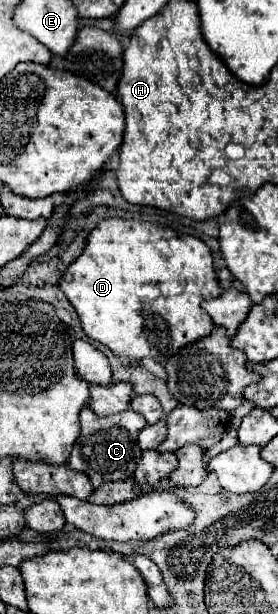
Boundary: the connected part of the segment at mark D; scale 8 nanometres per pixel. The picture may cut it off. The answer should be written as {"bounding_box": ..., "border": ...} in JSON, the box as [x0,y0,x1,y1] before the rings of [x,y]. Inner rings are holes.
{"bounding_box":[60,218,222,364],"border":[[[104,218],[100,220],[100,224],[88,234],[86,238],[86,246],[84,246],[84,252],[66,268],[66,274],[62,274],[60,278],[60,288],[62,292],[66,294],[66,298],[70,300],[70,304],[74,306],[80,322],[82,322],[82,328],[86,332],[88,338],[108,346],[116,356],[124,358],[126,362],[124,364],[132,364],[134,360],[142,360],[142,358],[168,358],[172,356],[178,348],[194,342],[194,340],[200,340],[204,336],[210,334],[210,330],[214,328],[212,320],[208,318],[208,314],[202,310],[200,302],[202,300],[208,300],[208,298],[216,298],[222,288],[218,286],[218,280],[216,280],[216,272],[214,272],[214,266],[212,266],[212,254],[210,254],[210,248],[196,236],[190,236],[190,234],[178,234],[174,232],[172,228],[168,226],[162,226],[162,224],[156,224],[156,222],[136,222],[136,220],[124,220],[124,218]]]}

